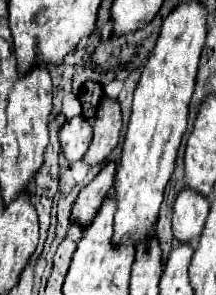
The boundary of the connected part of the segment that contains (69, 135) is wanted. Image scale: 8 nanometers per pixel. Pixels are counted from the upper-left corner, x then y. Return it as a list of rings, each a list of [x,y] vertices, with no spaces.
[[[76,116],[60,128],[62,152],[70,162],[82,160],[90,142],[92,142],[92,124],[84,116]]]

